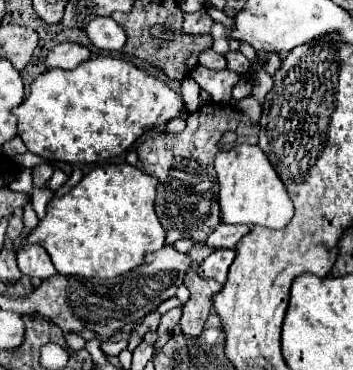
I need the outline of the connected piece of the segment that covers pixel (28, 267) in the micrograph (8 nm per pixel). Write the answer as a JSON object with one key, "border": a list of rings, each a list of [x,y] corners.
{"border":[[[28,233],[22,235],[22,247],[18,249],[16,257],[18,257],[18,267],[24,275],[46,279],[46,277],[52,277],[56,273],[44,247],[28,243]]]}

